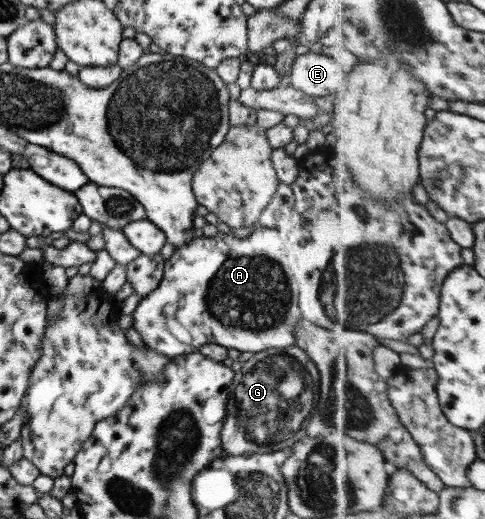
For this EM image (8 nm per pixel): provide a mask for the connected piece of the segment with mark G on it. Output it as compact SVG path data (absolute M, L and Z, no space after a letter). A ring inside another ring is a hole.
M292 345L252 353L233 374L232 384L220 435L224 455L276 452L304 438L300 424L312 413L319 395L319 372L304 351Z

